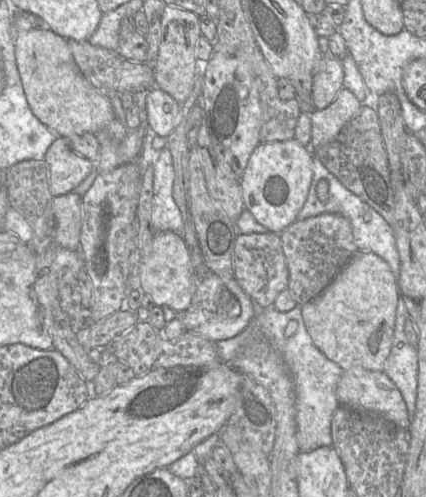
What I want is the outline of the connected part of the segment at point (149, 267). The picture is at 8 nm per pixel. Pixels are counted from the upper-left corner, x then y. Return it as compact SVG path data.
M170 230L156 232L148 255L137 259L136 272L143 292L151 297L155 306L167 305L177 312L190 306L198 279L193 272L189 249L181 236Z

